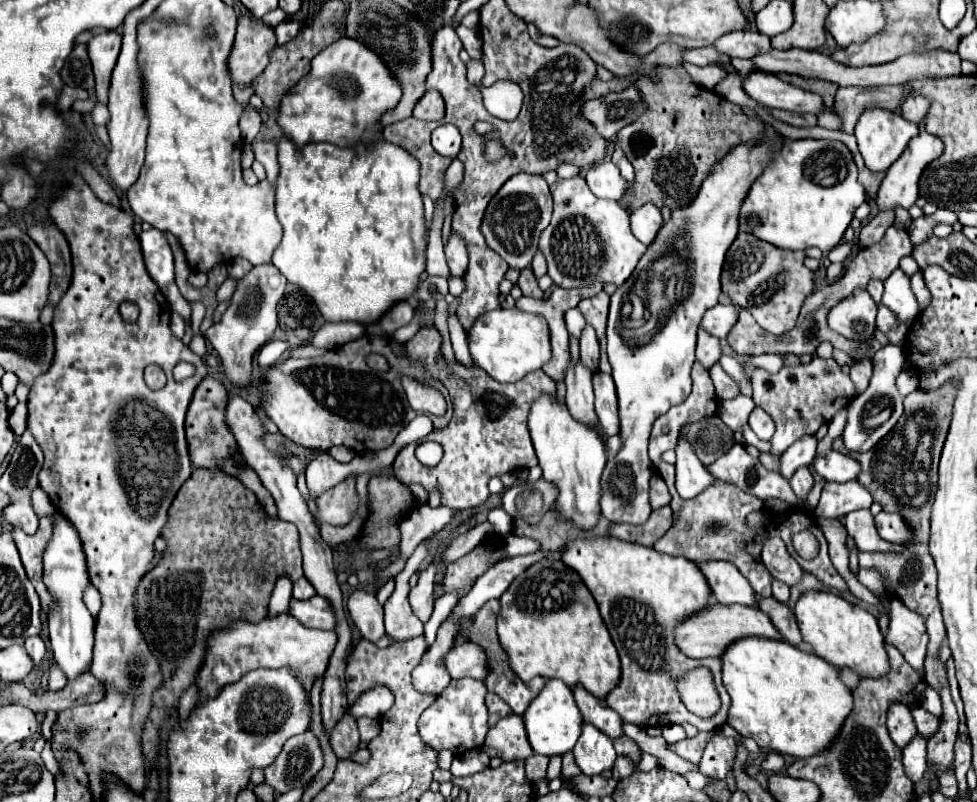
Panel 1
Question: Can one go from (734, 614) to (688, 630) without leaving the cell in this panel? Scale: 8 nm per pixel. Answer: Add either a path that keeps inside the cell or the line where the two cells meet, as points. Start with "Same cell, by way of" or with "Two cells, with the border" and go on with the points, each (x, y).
Same cell, by way of (715, 628)

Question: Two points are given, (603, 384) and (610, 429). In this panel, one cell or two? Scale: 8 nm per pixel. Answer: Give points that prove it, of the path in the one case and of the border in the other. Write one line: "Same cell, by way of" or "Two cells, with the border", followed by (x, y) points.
Same cell, by way of (599, 407)

